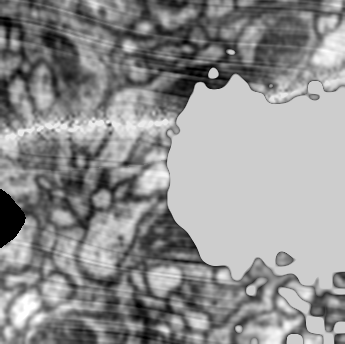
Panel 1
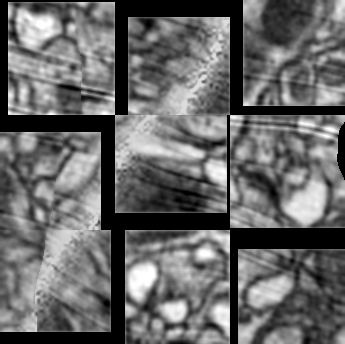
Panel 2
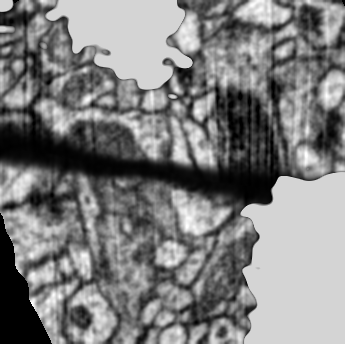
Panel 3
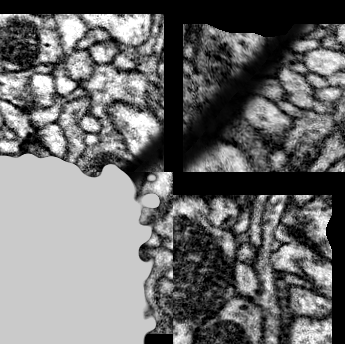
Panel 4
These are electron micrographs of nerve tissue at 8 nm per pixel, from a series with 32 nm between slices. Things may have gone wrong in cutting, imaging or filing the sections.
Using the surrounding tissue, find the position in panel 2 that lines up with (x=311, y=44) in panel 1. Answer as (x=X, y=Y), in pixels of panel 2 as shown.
(x=322, y=10)

